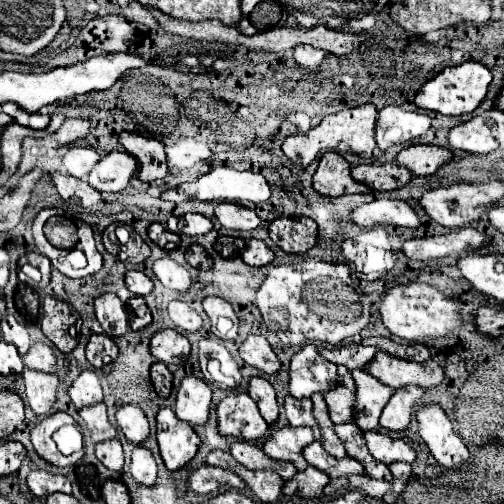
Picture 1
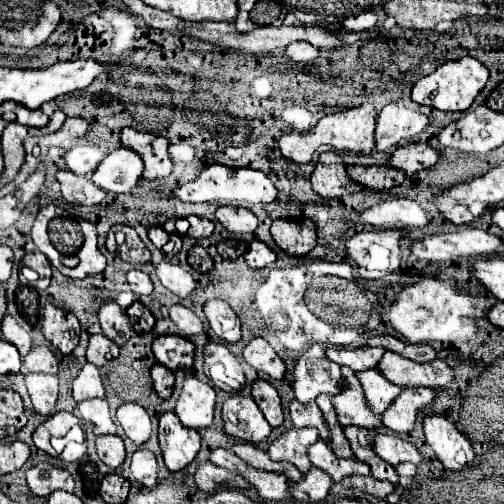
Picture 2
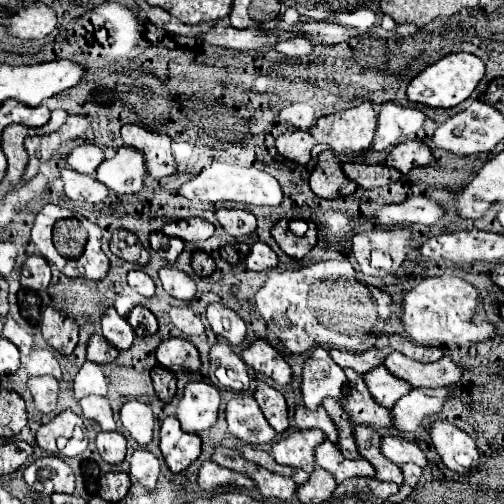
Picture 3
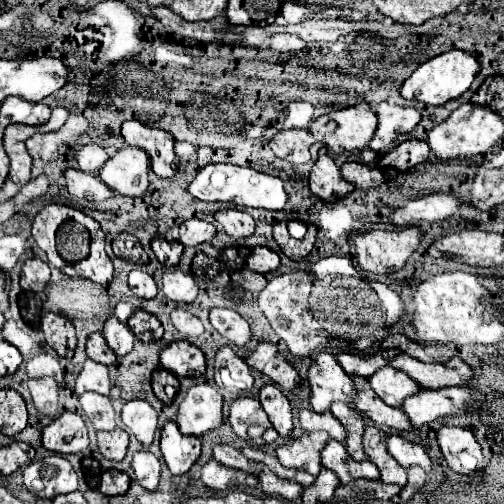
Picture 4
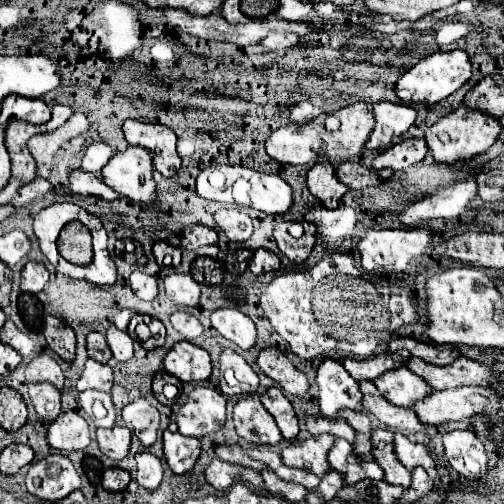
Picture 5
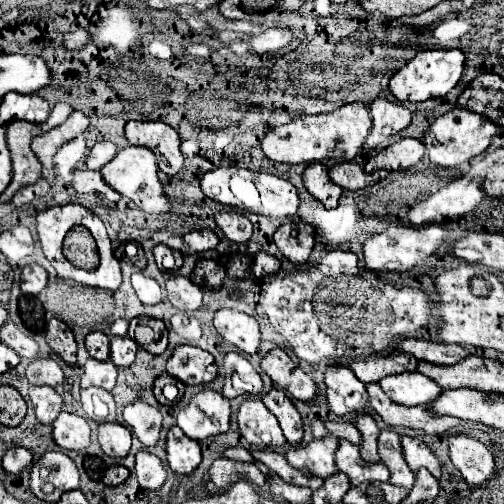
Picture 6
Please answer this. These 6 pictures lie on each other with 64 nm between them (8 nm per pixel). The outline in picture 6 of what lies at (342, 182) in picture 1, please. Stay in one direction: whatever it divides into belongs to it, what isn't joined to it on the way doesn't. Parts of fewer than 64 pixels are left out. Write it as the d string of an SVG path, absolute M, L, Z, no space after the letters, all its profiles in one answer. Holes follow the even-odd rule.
M314 162L304 170L304 186L308 188L308 192L318 198L326 208L336 208L338 206L338 198L344 192L344 188L340 188L338 184L334 184L328 176L328 166Z

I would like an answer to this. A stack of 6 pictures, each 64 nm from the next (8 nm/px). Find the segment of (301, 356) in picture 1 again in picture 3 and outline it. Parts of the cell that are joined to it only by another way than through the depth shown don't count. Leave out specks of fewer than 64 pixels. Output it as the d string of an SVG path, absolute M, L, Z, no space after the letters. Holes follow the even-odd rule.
M316 348L302 366L302 400L306 408L316 408L324 398L344 398L344 370L332 364L328 350Z

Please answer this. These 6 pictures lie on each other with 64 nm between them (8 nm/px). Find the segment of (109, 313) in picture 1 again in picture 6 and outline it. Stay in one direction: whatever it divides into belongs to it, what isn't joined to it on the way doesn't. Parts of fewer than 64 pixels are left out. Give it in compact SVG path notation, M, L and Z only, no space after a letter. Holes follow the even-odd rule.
M110 338L110 360L120 368L132 364L132 360L136 358L136 350L138 344L130 338Z

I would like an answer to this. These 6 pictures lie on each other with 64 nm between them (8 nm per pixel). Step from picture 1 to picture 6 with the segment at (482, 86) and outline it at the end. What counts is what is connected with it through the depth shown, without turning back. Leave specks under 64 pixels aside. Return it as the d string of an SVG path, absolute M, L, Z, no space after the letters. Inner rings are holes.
M424 50L418 52L414 60L410 60L404 68L400 68L390 78L390 92L400 100L408 102L424 102L430 98L444 98L462 78L464 72L464 52L462 50Z

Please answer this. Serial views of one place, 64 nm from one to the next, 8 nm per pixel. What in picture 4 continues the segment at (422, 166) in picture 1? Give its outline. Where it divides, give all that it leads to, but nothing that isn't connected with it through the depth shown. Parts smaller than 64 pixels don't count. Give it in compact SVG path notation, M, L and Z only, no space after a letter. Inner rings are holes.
M406 140L392 148L386 156L380 158L380 166L384 168L394 168L398 172L406 172L416 164L426 162L430 156L428 144L422 140Z

